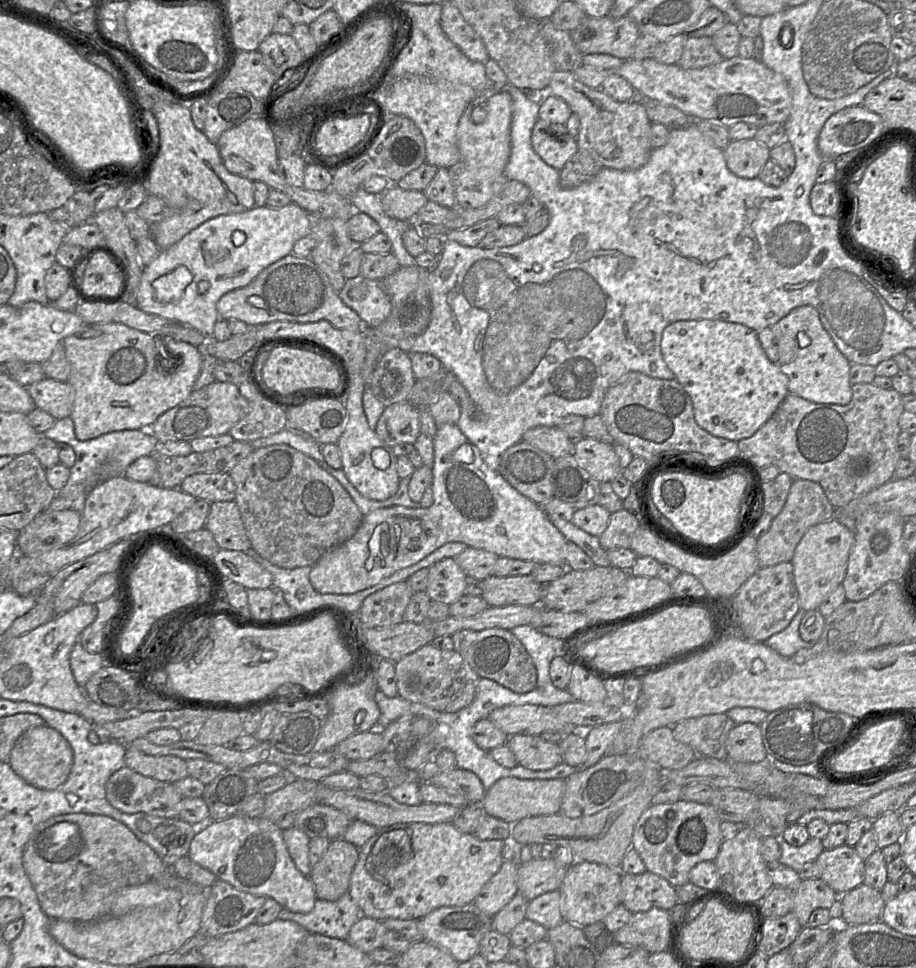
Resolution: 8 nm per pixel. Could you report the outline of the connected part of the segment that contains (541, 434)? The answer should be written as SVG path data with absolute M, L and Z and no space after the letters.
M536 426L527 430L521 441L541 449L548 453L554 459L572 454L574 448L574 440L570 439L557 426Z

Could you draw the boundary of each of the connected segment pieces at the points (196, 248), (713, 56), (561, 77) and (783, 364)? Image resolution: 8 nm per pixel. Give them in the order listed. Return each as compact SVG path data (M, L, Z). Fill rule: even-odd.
M293 202L281 208L270 208L266 205L261 207L255 206L244 212L223 214L223 215L219 215L217 217L211 218L205 221L204 223L202 223L201 225L199 225L198 227L196 227L195 229L193 229L192 231L190 231L180 241L173 244L168 249L161 249L159 255L149 265L144 267L142 276L141 276L139 291L136 296L135 305L140 310L146 313L158 315L172 321L177 321L182 324L189 325L190 327L196 329L197 331L205 335L208 339L211 339L215 323L220 318L217 312L218 300L224 294L234 289L247 286L266 267L280 260L281 258L289 255L292 252L292 248L295 242L305 236L310 235L311 229L312 229L312 216Z
M687 37L677 64L684 69L700 69L718 64L723 59L716 50L712 37Z
M555 70L549 83L551 92L564 100L572 113L580 118L581 128L577 137L580 149L587 150L603 167L617 170L635 170L647 163L653 151L651 124L644 103L619 102L601 88L590 88L580 82L573 72Z
M803 305L792 309L774 325L758 331L757 336L768 359L788 377L789 393L814 403L846 405L851 401L851 363L837 348L813 306ZM799 332L809 337L808 346L799 347Z

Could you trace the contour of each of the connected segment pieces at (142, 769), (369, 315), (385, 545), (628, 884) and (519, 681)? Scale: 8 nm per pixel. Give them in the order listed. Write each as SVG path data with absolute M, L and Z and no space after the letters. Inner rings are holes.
M127 748L125 766L144 776L170 783L188 776L186 760L174 755L147 755L134 748Z
M358 275L346 279L345 285L338 295L348 307L358 314L365 326L380 325L388 318L392 310L390 297L383 289L383 281ZM356 284L365 284L367 288L367 294L361 300L353 300L349 297L350 289Z
M457 425L439 426L433 438L433 447L433 504L428 508L391 506L376 509L365 515L350 539L329 549L312 566L309 580L317 592L354 594L370 588L394 572L416 564L448 542L462 542L468 547L486 550L498 557L565 566L567 540L552 524L543 507L520 494L498 471L490 469L482 459L479 449L468 440Z
M650 871L622 874L621 904L631 913L646 912L652 908L670 910L676 903L676 888L663 877Z
M489 628L481 631L461 630L451 636L454 650L480 676L497 682L511 691L524 694L537 686L537 670L531 656L522 643L502 628Z

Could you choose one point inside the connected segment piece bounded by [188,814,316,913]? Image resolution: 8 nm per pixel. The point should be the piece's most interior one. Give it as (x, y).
(250, 854)

